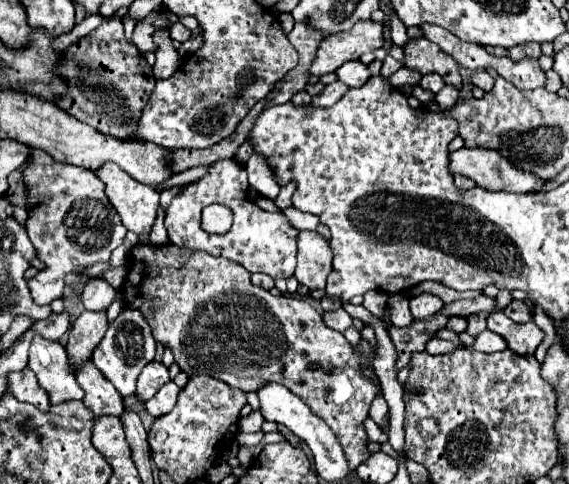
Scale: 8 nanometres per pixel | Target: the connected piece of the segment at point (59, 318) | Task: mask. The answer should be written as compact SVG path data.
M52 313L48 319L44 321L36 321L28 331L38 331L42 337L46 339L54 339L58 341L66 331L68 331L68 325L70 325L70 319L68 319L68 313Z

